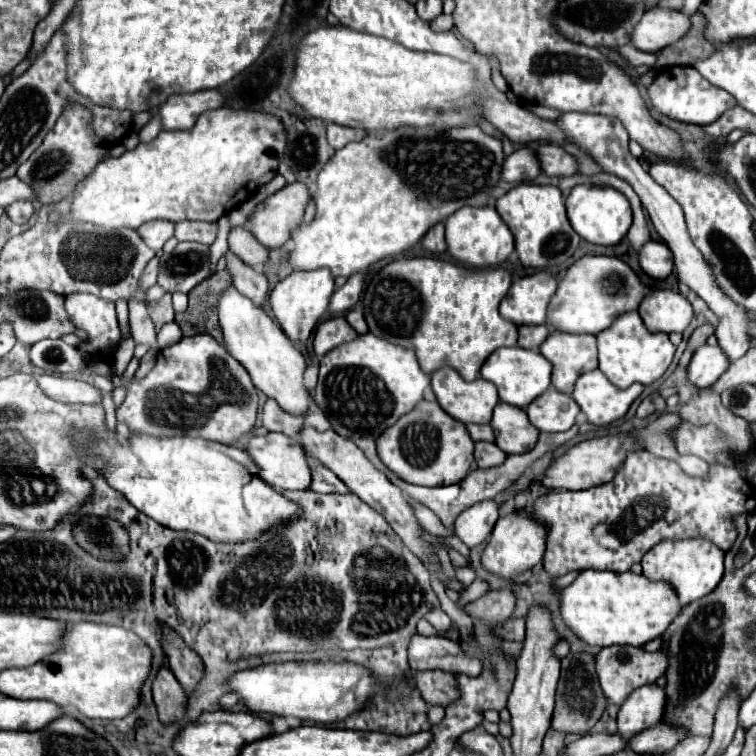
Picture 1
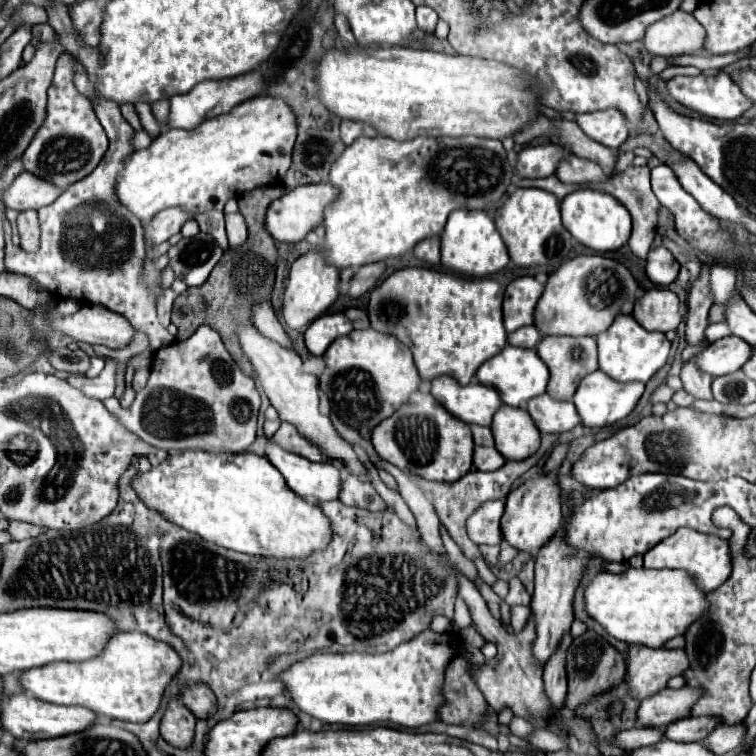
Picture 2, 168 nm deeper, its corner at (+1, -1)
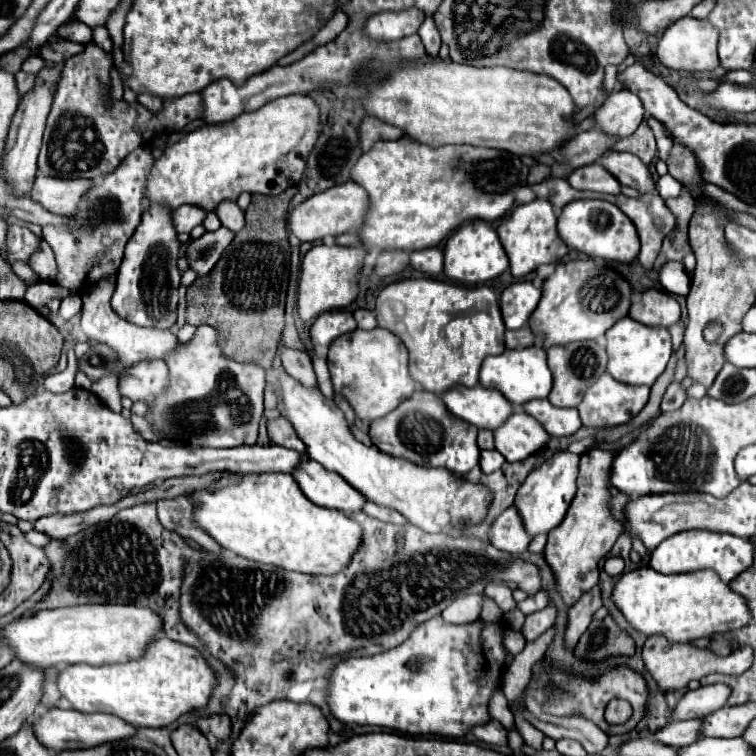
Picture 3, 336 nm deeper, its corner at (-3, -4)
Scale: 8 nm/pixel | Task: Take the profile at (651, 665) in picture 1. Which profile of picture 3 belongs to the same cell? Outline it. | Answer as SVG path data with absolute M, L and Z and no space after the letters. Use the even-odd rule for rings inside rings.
M655 635L655 637L649 637L645 641L643 661L645 661L647 669L651 671L653 679L665 691L671 691L671 689L683 689L683 687L687 687L687 683L691 679L701 679L709 673L729 673L729 675L745 673L751 667L753 649L747 645L747 647L741 647L741 649L737 649L735 653L731 653L727 657L721 657L721 655L715 655L711 649L699 649L691 643L671 643L671 641L667 641L667 637Z

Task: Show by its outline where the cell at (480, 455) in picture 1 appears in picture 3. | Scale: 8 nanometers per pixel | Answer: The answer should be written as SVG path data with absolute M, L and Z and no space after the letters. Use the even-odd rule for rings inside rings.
M493 449L493 451L481 451L479 467L483 469L483 473L493 473L493 471L497 471L503 463L505 463L503 455L499 455L495 449Z

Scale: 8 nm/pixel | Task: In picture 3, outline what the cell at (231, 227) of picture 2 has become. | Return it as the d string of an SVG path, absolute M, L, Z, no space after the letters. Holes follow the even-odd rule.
M221 201L217 207L215 207L215 213L219 217L219 221L231 229L231 231L239 231L243 229L245 225L245 217L243 217L243 211L239 209L239 205L235 201Z

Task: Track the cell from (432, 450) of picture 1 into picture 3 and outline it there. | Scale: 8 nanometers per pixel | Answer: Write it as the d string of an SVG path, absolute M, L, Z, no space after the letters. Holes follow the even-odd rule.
M415 391L399 405L399 409L393 409L387 417L373 421L369 437L373 445L385 453L403 457L423 467L445 467L455 475L465 475L479 463L477 427L449 413L441 397L429 391Z

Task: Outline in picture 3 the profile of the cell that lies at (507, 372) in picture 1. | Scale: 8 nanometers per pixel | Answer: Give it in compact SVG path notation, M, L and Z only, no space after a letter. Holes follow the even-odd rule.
M525 347L525 349L505 349L501 355L487 357L481 365L479 383L483 387L499 389L511 403L523 405L531 399L545 399L551 391L551 371L547 367L547 351L543 347Z

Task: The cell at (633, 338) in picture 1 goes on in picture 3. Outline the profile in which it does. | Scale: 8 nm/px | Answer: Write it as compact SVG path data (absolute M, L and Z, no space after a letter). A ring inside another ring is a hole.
M623 317L607 331L607 355L609 355L607 373L613 379L627 385L651 387L655 379L665 371L667 361L671 357L671 335L667 329L647 327L631 317Z

